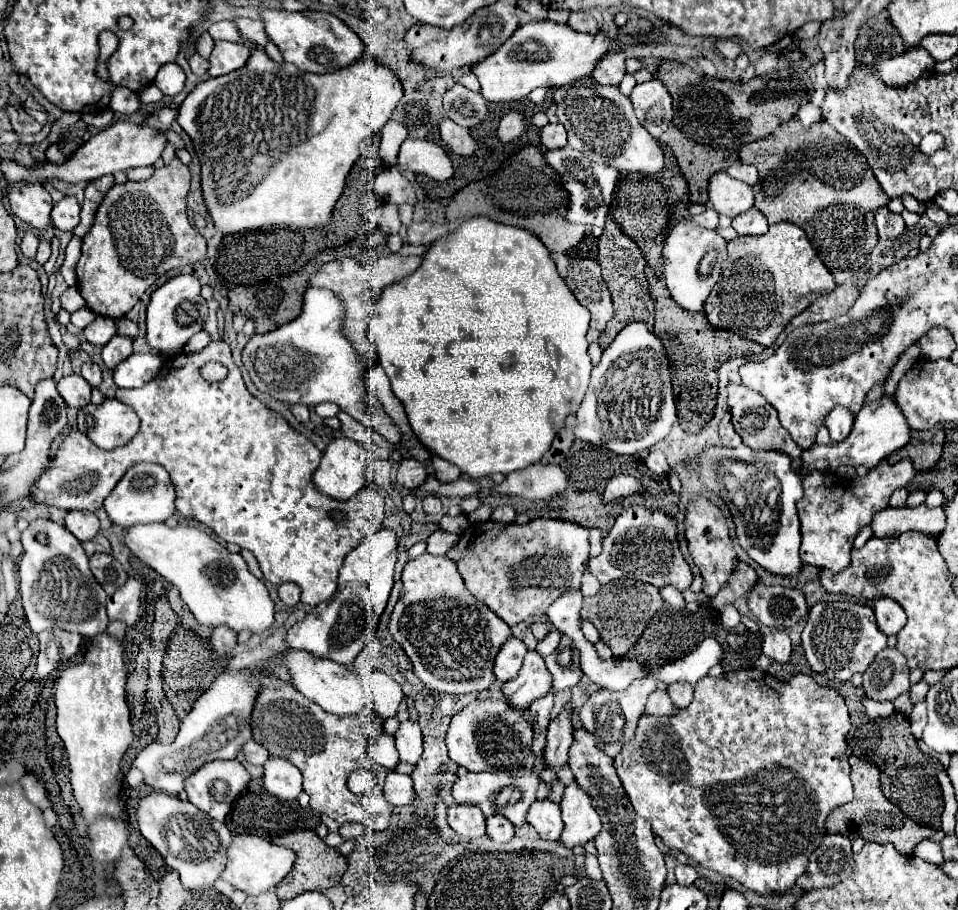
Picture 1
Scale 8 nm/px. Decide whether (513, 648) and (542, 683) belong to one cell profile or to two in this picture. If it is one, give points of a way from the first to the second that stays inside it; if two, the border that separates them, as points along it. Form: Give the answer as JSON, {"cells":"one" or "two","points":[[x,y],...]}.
{"cells":"two","points":[[503,684],[507,684],[508,681],[511,681],[514,677],[516,677],[516,675],[518,675],[524,657],[526,656],[526,653],[529,651]]}

